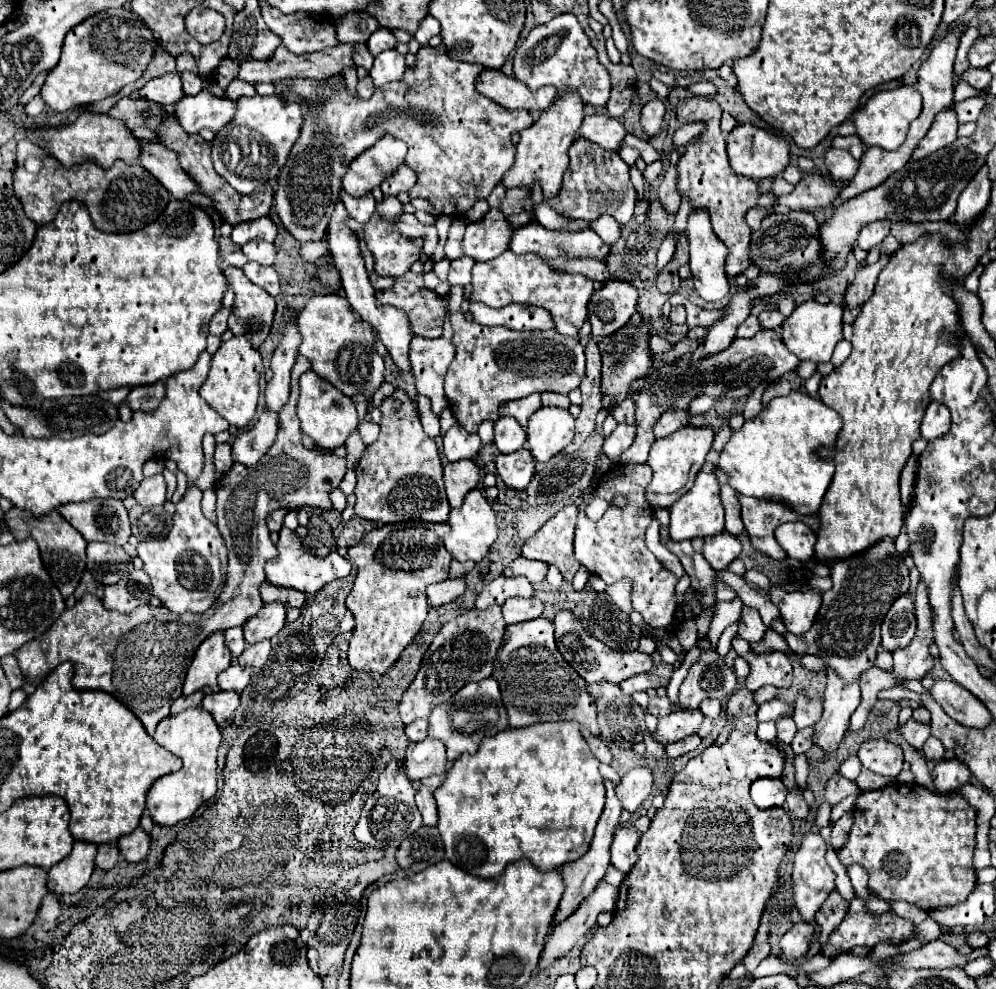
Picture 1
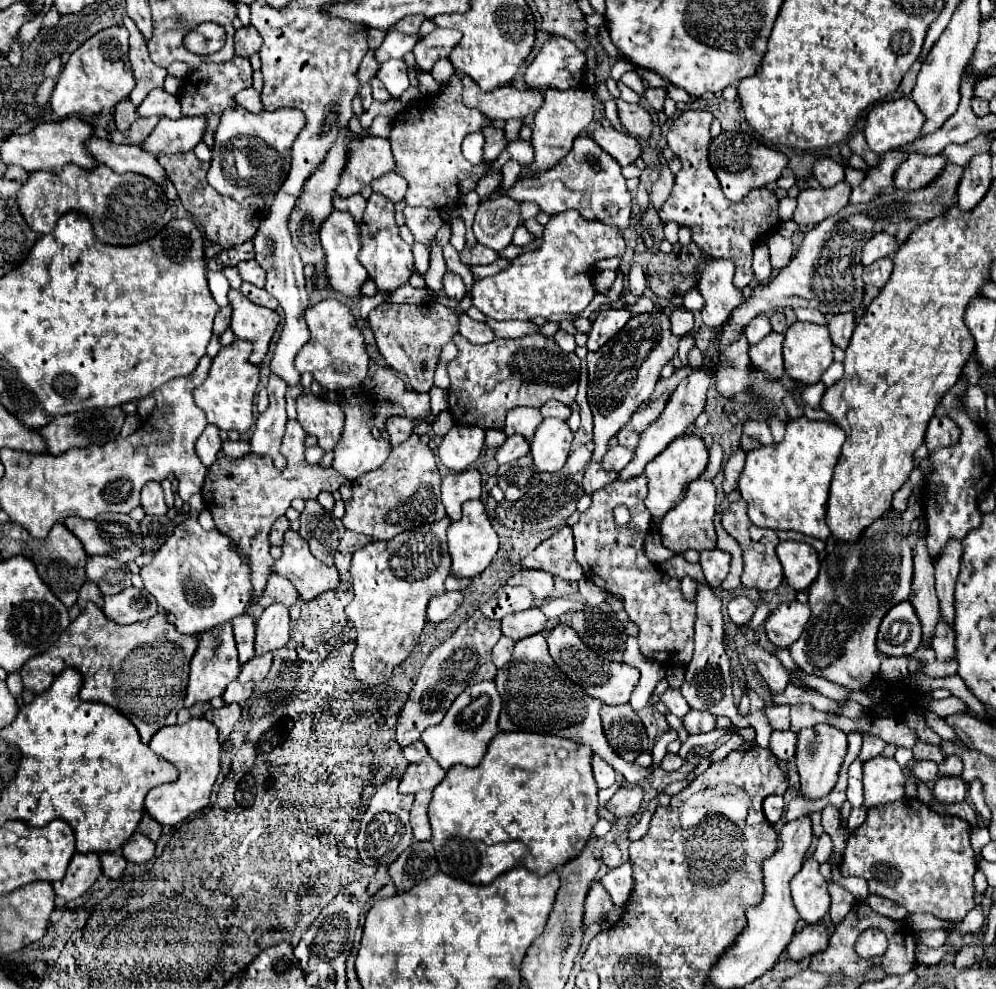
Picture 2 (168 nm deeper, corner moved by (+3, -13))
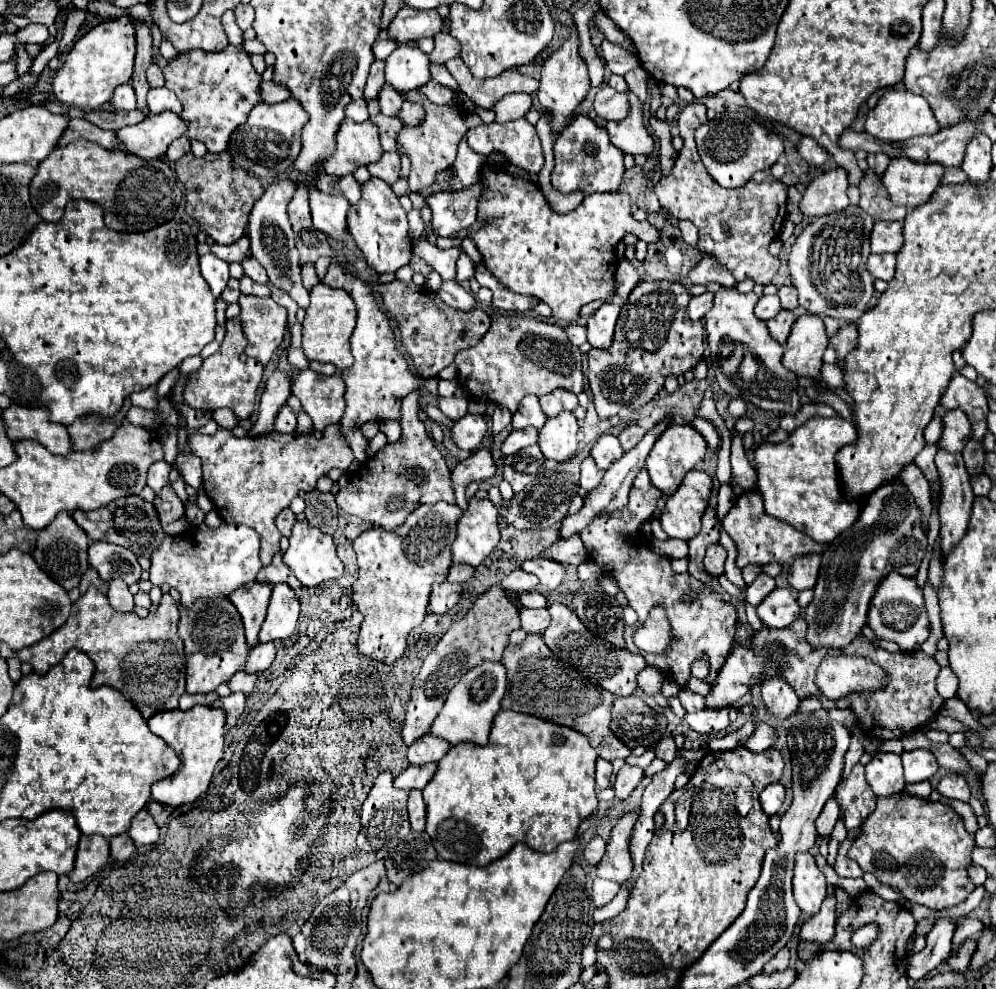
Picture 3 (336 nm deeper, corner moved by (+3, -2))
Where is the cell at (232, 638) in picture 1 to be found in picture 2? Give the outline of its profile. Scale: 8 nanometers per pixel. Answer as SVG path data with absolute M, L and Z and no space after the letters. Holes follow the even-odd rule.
M243 613L235 617L233 621L233 631L235 631L235 641L237 641L237 651L239 651L239 663L247 663L253 653L253 637L255 637L255 619L249 617L249 613Z

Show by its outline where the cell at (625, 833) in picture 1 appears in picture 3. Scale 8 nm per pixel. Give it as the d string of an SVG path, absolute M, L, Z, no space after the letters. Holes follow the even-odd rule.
M597 836L597 838L589 840L589 842L587 842L587 846L585 846L585 850L583 850L583 856L585 856L587 864L597 866L597 864L601 862L603 854L605 854L605 848L607 848L607 842L605 842L603 838L599 838L599 836Z

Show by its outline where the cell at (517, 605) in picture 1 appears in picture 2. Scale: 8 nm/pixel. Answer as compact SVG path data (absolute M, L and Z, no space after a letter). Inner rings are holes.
M531 607L531 609L517 611L517 613L503 617L501 619L501 631L503 631L503 635L507 635L511 639L517 637L517 641L519 641L523 637L541 633L545 629L545 623L547 623L545 613L539 607Z

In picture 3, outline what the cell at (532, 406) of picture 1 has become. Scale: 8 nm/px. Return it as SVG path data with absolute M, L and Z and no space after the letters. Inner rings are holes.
M523 398L521 400L521 406L517 410L517 414L513 414L513 428L527 428L527 426L533 426L533 428L541 428L545 424L545 414L539 406L539 398Z

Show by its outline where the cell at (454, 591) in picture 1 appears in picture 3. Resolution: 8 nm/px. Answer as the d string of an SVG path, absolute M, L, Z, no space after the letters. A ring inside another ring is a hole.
M443 582L443 584L435 584L429 596L429 608L433 614L447 614L459 600L461 600L461 584L451 584L451 582Z

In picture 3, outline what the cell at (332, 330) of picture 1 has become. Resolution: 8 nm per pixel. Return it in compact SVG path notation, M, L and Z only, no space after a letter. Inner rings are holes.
M317 284L311 288L311 304L303 320L303 352L307 360L331 362L339 370L345 370L353 364L349 350L349 338L355 330L355 304L345 290L335 290L327 284Z

